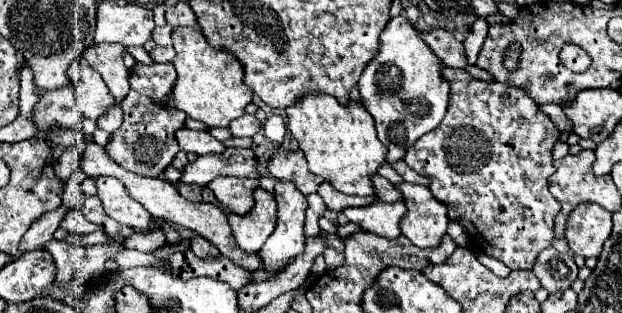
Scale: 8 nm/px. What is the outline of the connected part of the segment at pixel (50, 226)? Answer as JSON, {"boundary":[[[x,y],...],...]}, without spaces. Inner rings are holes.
{"boundary":[[[62,205],[62,207],[58,207],[56,211],[44,213],[44,215],[30,227],[30,231],[22,237],[20,249],[24,249],[24,251],[38,249],[38,247],[42,247],[46,241],[50,241],[52,235],[54,235],[54,231],[58,229],[62,217],[64,217],[68,211],[70,211],[70,209],[68,209],[66,205]]]}

